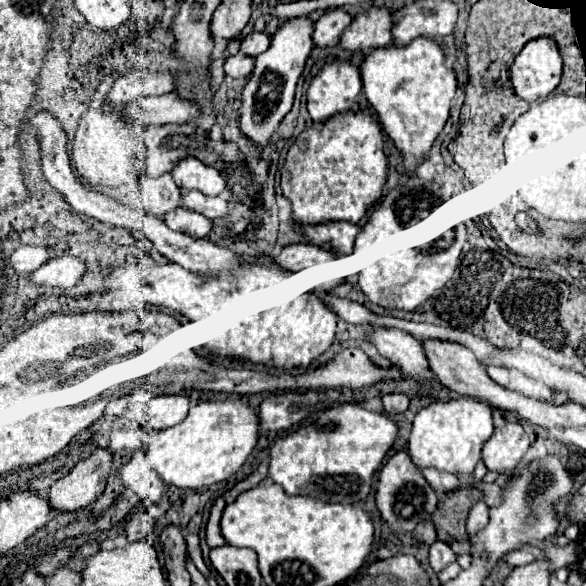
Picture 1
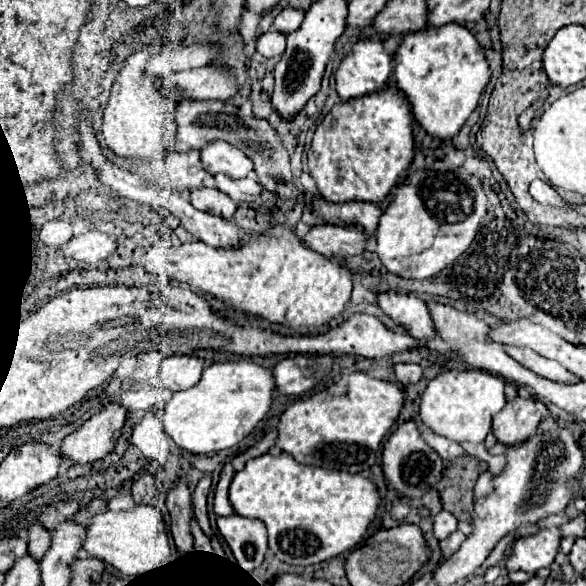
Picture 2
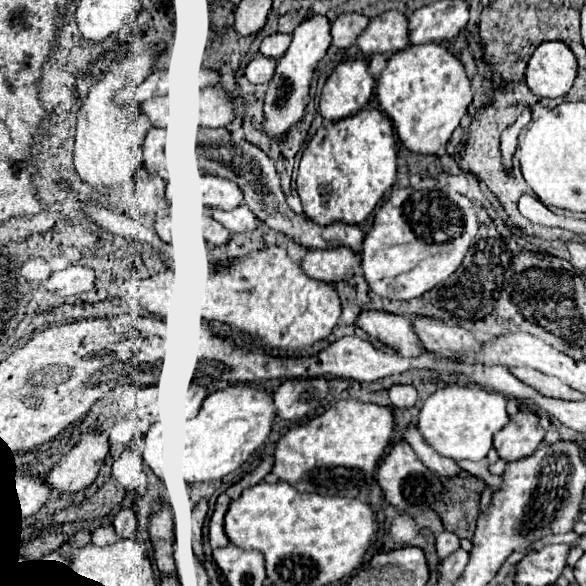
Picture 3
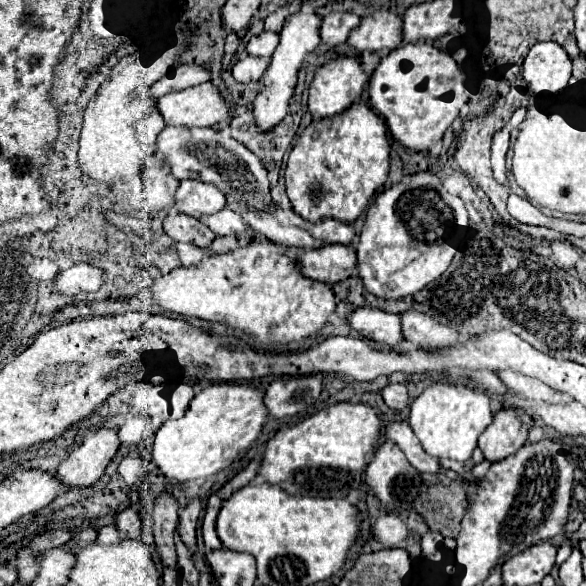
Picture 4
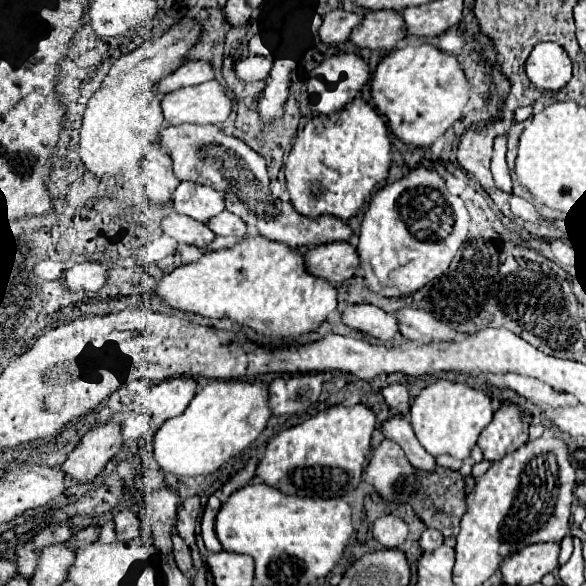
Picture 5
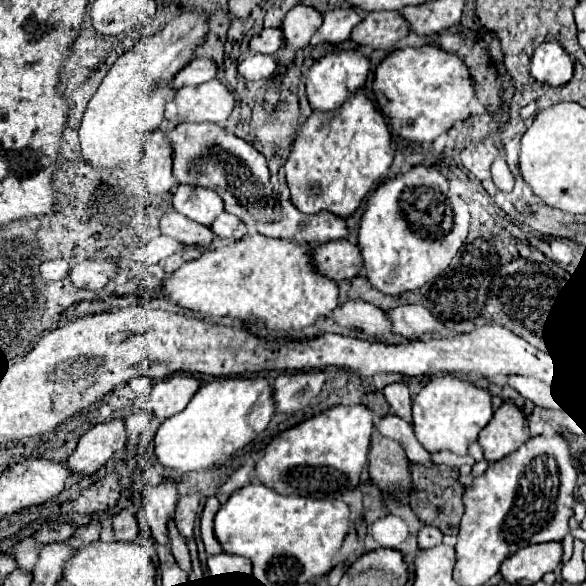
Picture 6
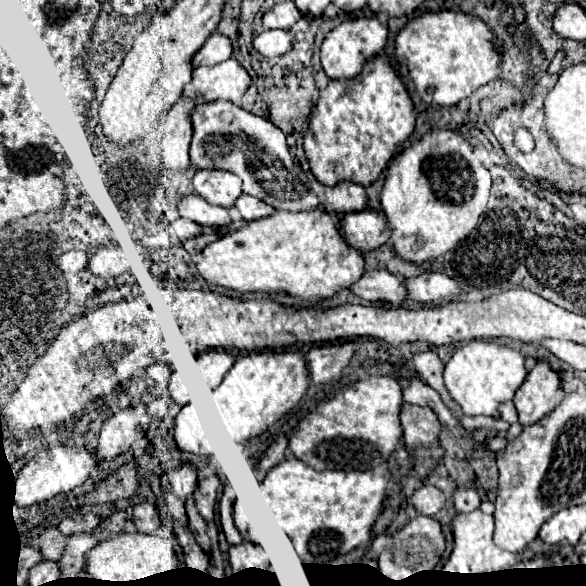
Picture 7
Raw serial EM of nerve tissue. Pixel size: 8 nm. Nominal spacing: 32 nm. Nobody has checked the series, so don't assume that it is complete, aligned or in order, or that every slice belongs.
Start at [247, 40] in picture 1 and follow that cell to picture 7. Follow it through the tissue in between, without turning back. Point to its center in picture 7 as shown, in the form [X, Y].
[281, 17]

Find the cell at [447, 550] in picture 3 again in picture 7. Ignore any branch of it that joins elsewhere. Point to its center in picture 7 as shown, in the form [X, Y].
[466, 501]

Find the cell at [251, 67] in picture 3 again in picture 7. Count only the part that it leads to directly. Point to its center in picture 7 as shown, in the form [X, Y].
[270, 43]

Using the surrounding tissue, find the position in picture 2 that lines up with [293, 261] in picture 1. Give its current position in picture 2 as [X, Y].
[317, 243]

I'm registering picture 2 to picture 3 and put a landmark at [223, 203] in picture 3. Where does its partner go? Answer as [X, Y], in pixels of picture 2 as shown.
[230, 174]

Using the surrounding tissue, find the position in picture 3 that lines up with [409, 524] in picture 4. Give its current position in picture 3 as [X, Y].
[422, 523]

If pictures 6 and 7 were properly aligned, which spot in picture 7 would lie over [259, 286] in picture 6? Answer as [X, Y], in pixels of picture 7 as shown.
[283, 263]

